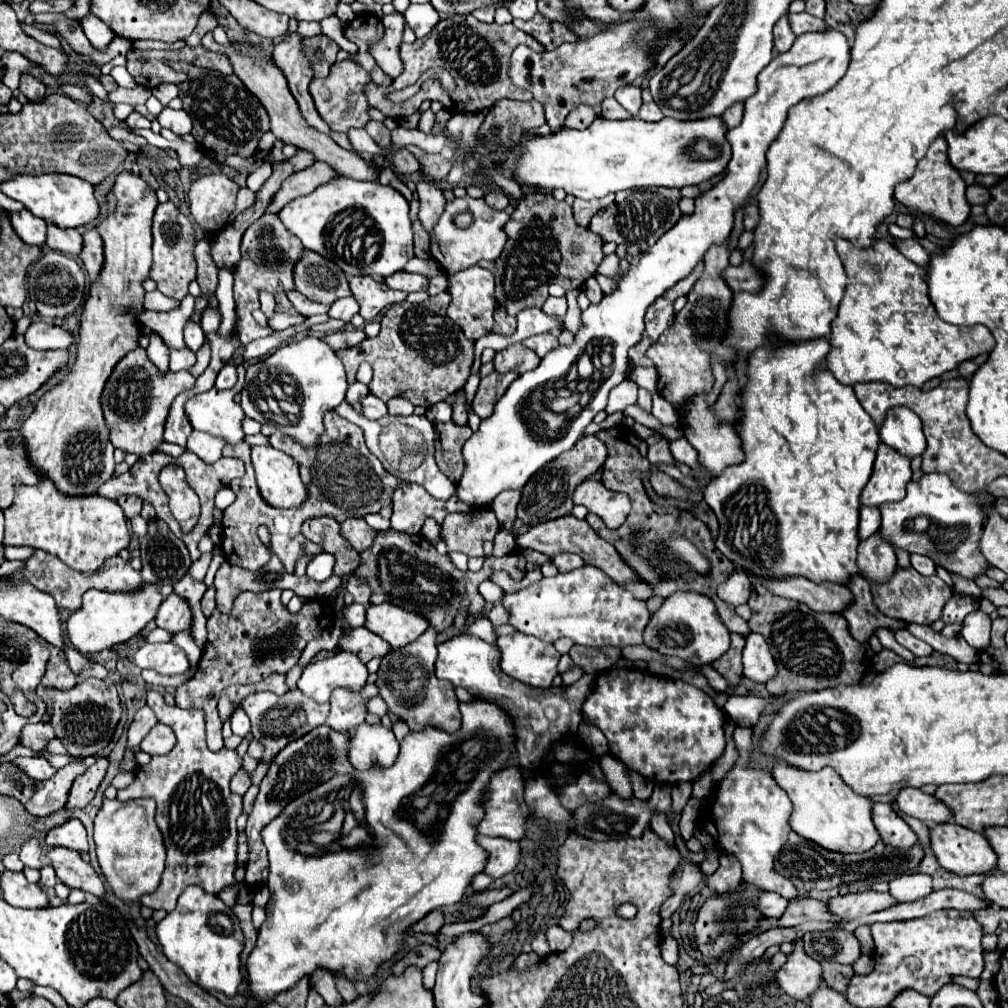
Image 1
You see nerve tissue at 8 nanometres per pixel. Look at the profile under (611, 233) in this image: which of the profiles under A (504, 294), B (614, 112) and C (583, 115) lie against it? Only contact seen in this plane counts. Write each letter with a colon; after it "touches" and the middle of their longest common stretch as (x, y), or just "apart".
A: touches (596, 235)
B: apart
C: apart

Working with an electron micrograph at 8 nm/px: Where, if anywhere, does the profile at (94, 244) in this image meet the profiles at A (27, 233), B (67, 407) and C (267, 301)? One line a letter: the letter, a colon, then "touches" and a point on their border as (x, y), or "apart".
A: apart
B: touches (103, 254)
C: apart

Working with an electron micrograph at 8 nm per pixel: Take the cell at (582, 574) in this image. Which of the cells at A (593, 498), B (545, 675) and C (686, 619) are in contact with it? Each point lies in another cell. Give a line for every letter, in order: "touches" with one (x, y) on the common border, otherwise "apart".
A: apart
B: touches (535, 636)
C: touches (644, 627)

